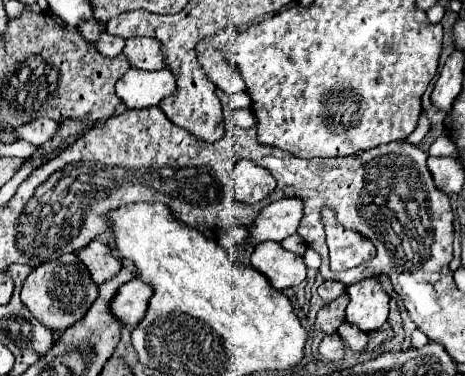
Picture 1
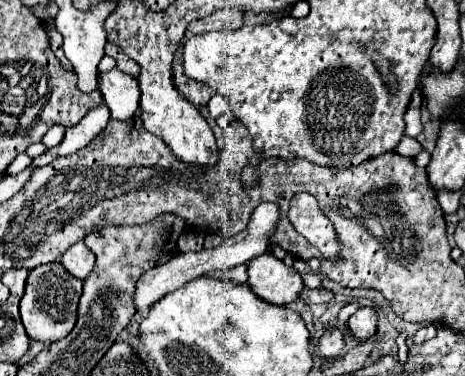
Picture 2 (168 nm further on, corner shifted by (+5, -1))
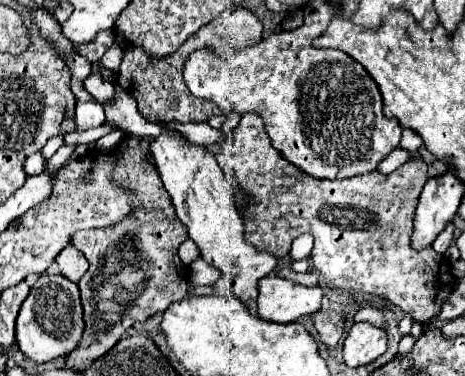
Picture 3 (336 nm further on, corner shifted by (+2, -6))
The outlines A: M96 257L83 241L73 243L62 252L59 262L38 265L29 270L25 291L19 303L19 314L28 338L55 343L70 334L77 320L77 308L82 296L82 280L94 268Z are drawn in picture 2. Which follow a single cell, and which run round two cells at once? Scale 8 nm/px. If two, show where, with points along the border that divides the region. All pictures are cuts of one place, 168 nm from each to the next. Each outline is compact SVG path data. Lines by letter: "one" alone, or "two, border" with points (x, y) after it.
A: two, border (59, 261), (70, 274), (81, 280)

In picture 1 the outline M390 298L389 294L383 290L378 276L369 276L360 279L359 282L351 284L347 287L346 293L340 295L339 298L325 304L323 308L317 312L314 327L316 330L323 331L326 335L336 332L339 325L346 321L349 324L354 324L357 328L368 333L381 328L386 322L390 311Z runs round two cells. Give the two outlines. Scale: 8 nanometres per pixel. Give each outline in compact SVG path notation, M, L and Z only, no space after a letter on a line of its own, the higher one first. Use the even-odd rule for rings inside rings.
M369 276L347 287L349 303L345 309L346 322L368 333L381 328L390 311L389 294L383 290L378 276Z
M343 293L339 298L325 304L323 308L317 312L314 327L316 330L323 331L326 335L336 332L339 325L346 321L345 309L349 303L349 295Z

